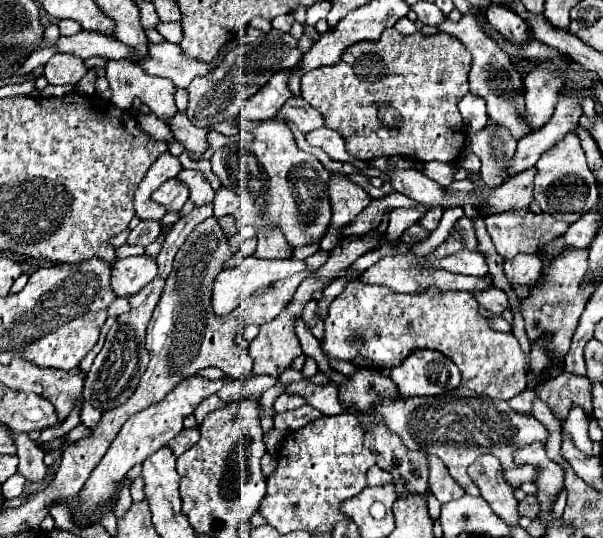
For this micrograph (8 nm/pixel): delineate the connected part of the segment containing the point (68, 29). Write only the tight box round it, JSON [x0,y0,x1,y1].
[58,20,82,36]

